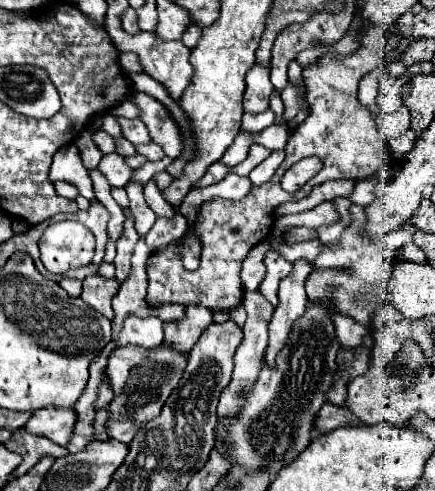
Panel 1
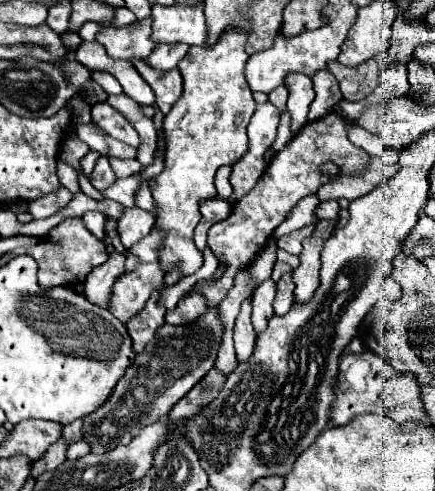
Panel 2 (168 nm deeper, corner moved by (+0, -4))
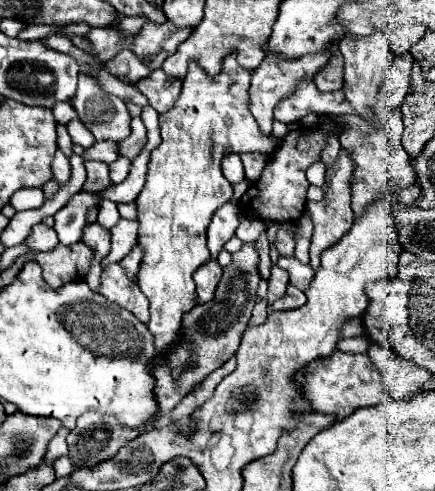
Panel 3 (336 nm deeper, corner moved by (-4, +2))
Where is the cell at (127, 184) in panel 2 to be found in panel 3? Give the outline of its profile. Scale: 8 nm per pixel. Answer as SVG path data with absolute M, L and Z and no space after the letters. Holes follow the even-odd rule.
M78 192L68 206L54 216L54 232L62 244L68 246L82 238L88 210L96 204L96 200L100 200L100 192Z

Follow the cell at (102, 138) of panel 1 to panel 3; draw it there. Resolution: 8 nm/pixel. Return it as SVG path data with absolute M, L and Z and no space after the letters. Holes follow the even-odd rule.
M58 124L58 148L66 154L66 156L72 156L74 154L74 150L72 150L72 138L70 138L70 134L66 132L66 126L62 126L62 124Z

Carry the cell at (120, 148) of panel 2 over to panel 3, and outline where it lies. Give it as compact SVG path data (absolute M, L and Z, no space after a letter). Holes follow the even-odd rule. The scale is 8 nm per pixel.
M98 140L92 148L86 150L84 160L102 160L106 164L114 162L120 156L116 140Z

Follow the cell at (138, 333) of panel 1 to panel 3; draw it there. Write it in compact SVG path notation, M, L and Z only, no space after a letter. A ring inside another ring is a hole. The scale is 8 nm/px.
M64 426L58 430L58 434L56 434L56 436L50 440L50 444L48 444L48 452L46 452L46 458L44 458L44 460L54 462L56 458L68 454L68 444L66 444L68 432L70 432L70 430L64 428Z

